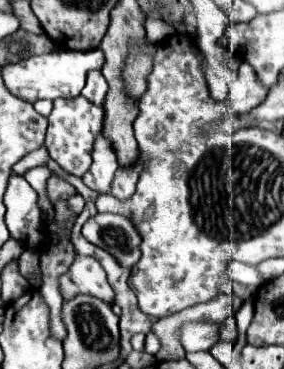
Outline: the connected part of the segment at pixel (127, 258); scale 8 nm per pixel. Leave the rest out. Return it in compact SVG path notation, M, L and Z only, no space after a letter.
M96 213L84 223L84 237L110 251L124 267L134 267L134 263L140 259L140 239L134 231L134 225L114 213Z

